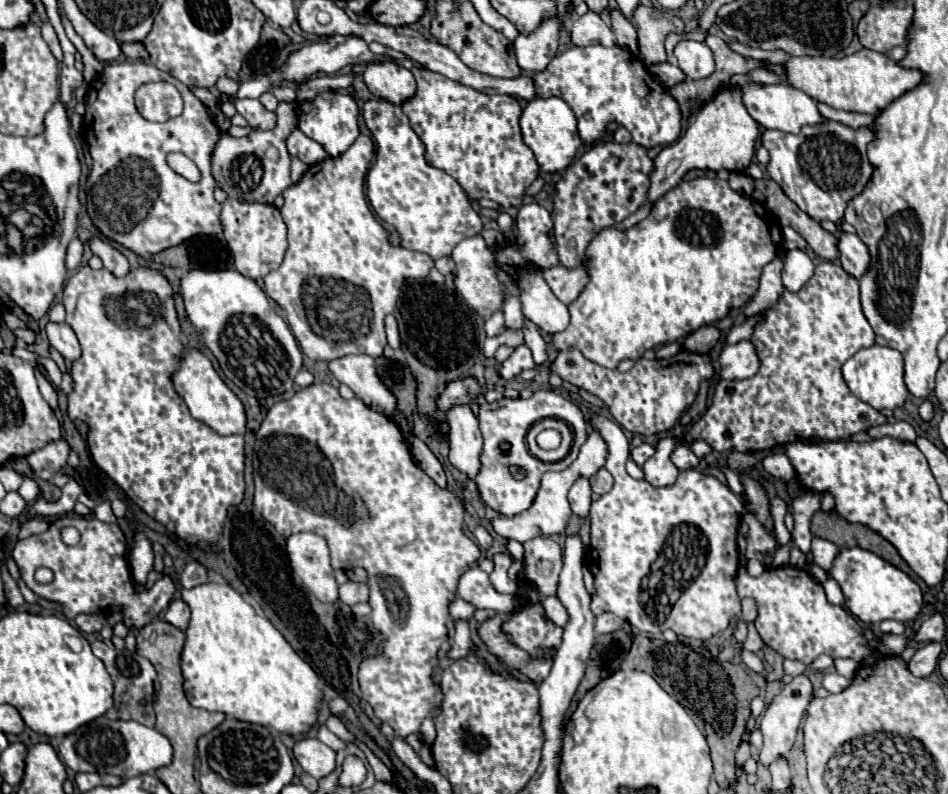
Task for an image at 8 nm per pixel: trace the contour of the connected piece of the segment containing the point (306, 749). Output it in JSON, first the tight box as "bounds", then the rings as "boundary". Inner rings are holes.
{"bounds":[292,736,336,778],"boundary":[[[306,736],[306,738],[296,740],[292,754],[298,760],[298,764],[314,778],[322,778],[322,776],[330,774],[336,766],[334,750],[326,744],[322,744],[318,738]]]}

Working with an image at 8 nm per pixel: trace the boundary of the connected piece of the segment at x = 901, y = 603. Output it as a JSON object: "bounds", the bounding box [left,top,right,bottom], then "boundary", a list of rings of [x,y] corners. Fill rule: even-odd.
{"bounds":[828,548,922,624],"boundary":[[[840,548],[840,554],[834,558],[832,568],[828,570],[844,592],[844,606],[866,624],[878,624],[882,620],[914,620],[922,608],[922,590],[920,586],[902,570],[872,554],[864,548]]]}

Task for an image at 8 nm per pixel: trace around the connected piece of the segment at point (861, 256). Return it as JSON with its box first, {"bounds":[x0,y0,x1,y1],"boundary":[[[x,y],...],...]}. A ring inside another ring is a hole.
{"bounds":[836,230,870,278],"boundary":[[[840,230],[836,248],[838,248],[838,260],[842,268],[854,278],[860,278],[870,264],[870,254],[868,248],[862,244],[862,240],[856,234],[848,234]]]}

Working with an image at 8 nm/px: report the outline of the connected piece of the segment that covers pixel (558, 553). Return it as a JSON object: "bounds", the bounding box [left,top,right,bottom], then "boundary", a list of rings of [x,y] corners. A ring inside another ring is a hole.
{"bounds":[524,536,562,596],"boundary":[[[548,536],[524,542],[524,578],[532,580],[544,596],[556,596],[562,570],[562,548]]]}

